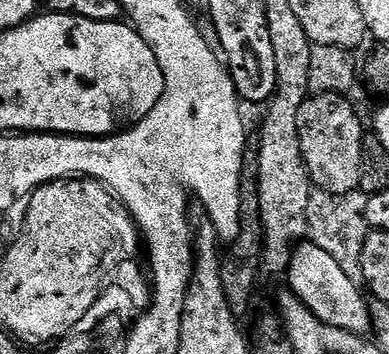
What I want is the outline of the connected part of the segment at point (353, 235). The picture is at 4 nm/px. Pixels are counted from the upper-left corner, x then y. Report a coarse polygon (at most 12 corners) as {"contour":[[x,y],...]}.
{"contour":[[314,188],[307,241],[329,252],[360,289],[369,195]]}

